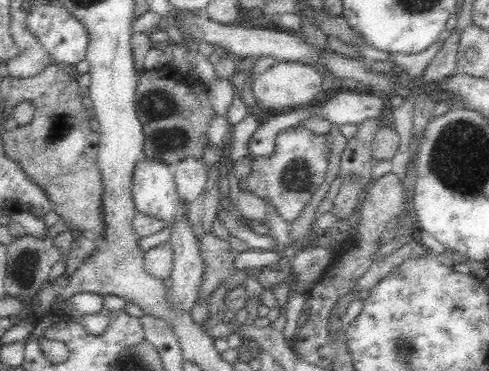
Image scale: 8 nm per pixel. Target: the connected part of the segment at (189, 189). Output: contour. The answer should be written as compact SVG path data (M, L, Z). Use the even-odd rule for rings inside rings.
M195 157L170 163L170 172L174 175L179 199L183 199L188 204L198 199L207 184L207 171L203 160Z

